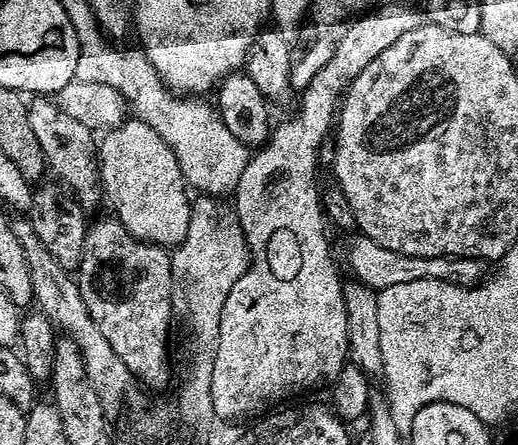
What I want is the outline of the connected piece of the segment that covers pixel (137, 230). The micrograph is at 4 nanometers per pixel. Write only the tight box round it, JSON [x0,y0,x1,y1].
[99,118,192,248]

